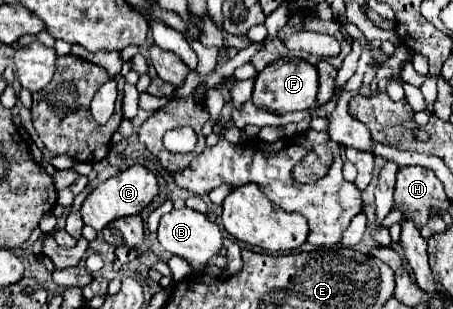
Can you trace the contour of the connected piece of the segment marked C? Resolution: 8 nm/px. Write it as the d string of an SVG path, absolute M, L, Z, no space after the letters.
M132 164L124 170L120 170L116 176L102 182L100 186L96 186L92 190L92 194L86 196L86 200L82 202L80 214L82 214L82 220L86 226L92 226L100 232L112 220L118 220L122 216L140 214L152 202L152 198L156 194L158 194L158 178L152 172L148 172L142 164Z

